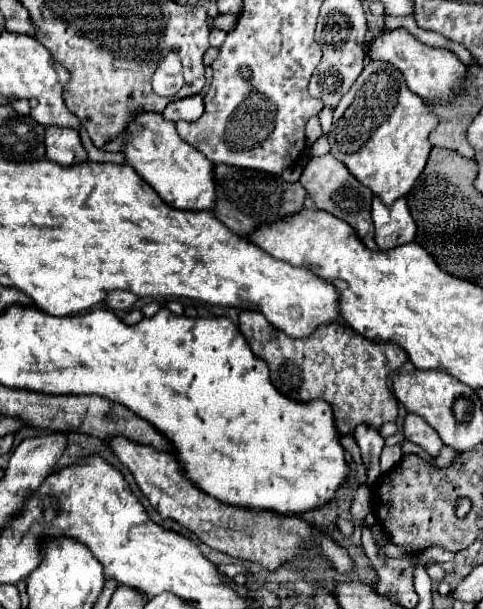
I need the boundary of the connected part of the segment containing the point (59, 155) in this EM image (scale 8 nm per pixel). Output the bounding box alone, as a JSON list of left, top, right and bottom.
[45,127,87,165]

